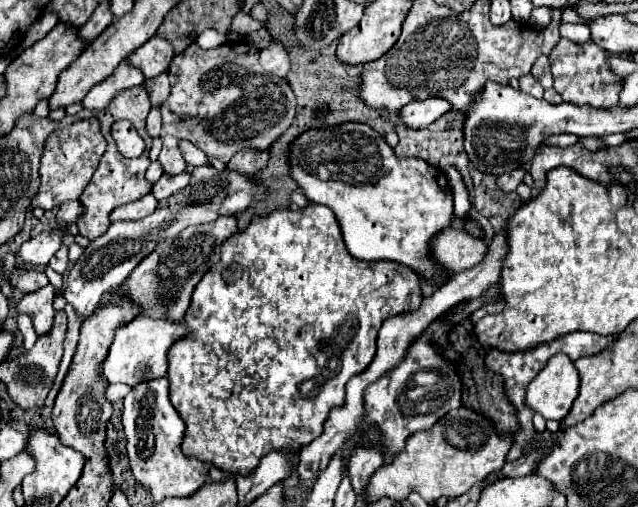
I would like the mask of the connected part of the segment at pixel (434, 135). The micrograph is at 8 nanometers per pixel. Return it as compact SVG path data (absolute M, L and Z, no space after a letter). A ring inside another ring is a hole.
M449 110L449 112L445 112L439 120L435 120L433 124L429 124L427 128L421 128L421 130L397 128L395 132L397 132L397 136L399 136L399 144L397 144L393 150L395 150L395 154L397 154L399 158L417 156L417 158L423 158L427 164L431 164L433 168L439 168L439 170L447 170L447 168L453 166L453 168L461 174L461 178L463 178L463 182L465 182L465 186L467 186L467 190L469 190L469 200L471 200L471 210L469 210L469 214L471 214L473 220L479 222L479 226L481 226L481 230L483 230L483 242L489 246L495 232L493 232L491 224L489 224L481 214L477 214L475 204L473 204L473 182L471 182L471 176L469 176L469 158L467 158L467 152L465 152L465 146L463 146L463 142L465 142L465 132L463 132L463 128L465 128L465 118L467 118L467 112L465 112L465 110Z

